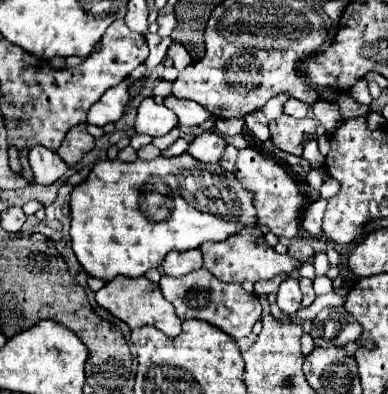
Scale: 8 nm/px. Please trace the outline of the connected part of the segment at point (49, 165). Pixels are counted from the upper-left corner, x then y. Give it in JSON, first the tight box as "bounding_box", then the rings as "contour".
{"bounding_box":[30,146,68,184],"contour":[[[36,146],[30,150],[30,166],[38,184],[52,184],[68,170],[68,164],[56,152],[44,146]]]}

